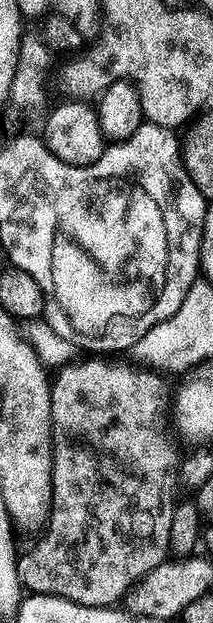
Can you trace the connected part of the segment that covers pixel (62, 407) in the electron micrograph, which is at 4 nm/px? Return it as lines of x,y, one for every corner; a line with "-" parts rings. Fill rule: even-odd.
100,357
89,362
77,360
68,364
54,375
51,383
51,447
53,448
53,472
51,473
51,515
42,531
39,543
28,554
20,553
19,579
24,587
33,594
52,594
65,600
73,600
77,604
86,606
114,607
115,602
124,597
135,583
139,582
153,568
168,561
171,554
169,544
169,527
173,520
173,512
177,505
175,490
177,491
177,475
180,467
180,455
175,455
173,447
167,443
167,438
158,430
158,410
163,406
163,382
158,373
138,365
122,366
119,362
101,362

